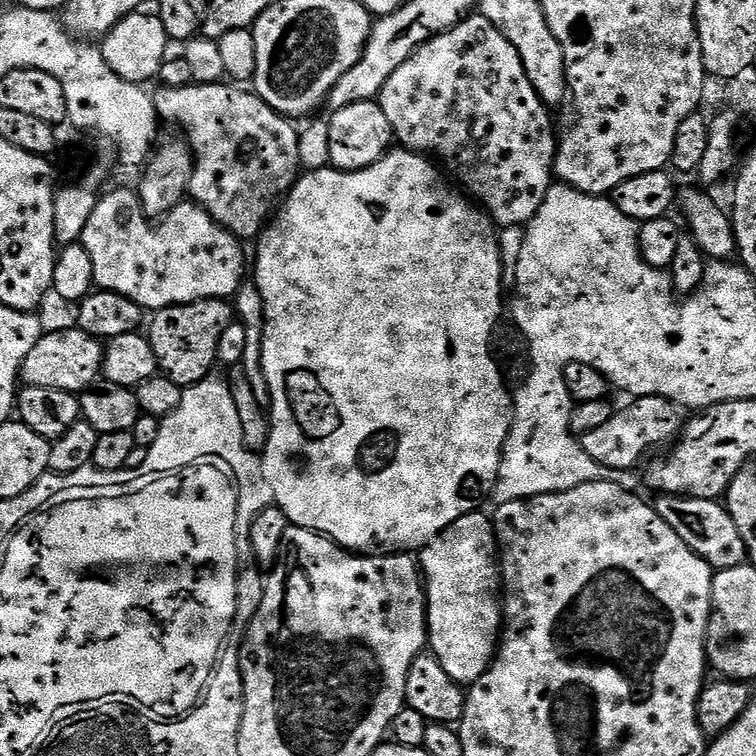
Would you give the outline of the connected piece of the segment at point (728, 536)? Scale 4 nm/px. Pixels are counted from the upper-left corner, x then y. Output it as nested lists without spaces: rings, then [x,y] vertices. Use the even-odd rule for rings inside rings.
[[[660,494],[655,497],[656,513],[694,550],[694,554],[702,557],[713,569],[733,568],[745,563],[748,551],[742,542],[742,534],[738,534],[738,526],[734,526],[734,518],[720,500],[703,500],[693,496],[670,496]]]

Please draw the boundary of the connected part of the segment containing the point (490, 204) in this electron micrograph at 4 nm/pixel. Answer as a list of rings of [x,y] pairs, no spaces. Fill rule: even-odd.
[[[469,15],[448,32],[427,40],[386,78],[378,103],[390,121],[395,143],[439,162],[449,173],[452,171],[460,179],[459,187],[501,229],[528,225],[542,202],[546,202],[546,194],[554,183],[558,143],[558,132],[552,129],[553,113],[530,86],[518,50],[502,38],[486,17]]]

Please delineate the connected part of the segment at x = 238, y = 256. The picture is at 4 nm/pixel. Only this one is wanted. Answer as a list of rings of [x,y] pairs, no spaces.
[[[128,188],[105,191],[94,206],[94,214],[90,214],[90,222],[86,222],[86,230],[82,230],[80,243],[86,254],[90,254],[90,263],[94,265],[95,287],[102,292],[122,294],[138,302],[138,306],[145,310],[172,308],[176,304],[189,304],[199,300],[232,298],[246,280],[245,245],[240,237],[214,222],[211,214],[195,202],[179,204],[153,222],[145,214],[139,195],[133,189],[132,192]]]

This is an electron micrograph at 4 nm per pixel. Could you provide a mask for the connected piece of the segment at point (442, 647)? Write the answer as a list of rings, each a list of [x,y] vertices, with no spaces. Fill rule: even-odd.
[[[477,510],[471,512],[469,516],[458,518],[449,526],[446,531],[439,532],[433,540],[423,545],[418,552],[418,563],[424,578],[424,591],[428,597],[428,642],[427,647],[431,655],[438,658],[442,670],[454,678],[462,686],[471,686],[486,674],[486,670],[491,666],[492,661],[498,651],[498,641],[502,635],[502,577],[500,575],[500,565],[498,563],[498,549],[496,547],[496,532],[492,529],[492,521],[487,515],[483,516],[483,511]]]

